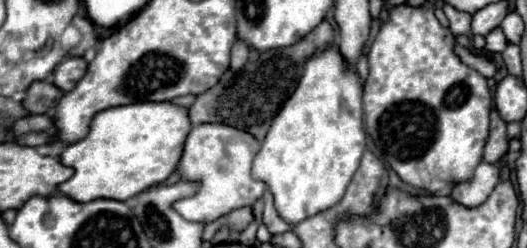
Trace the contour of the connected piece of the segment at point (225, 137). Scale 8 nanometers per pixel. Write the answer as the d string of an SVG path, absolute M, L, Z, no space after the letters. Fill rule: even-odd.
M225 124L193 126L187 134L177 170L183 180L195 182L199 190L191 198L177 200L173 208L189 222L211 224L233 210L251 206L265 192L265 184L251 176L251 164L259 146L251 134Z

